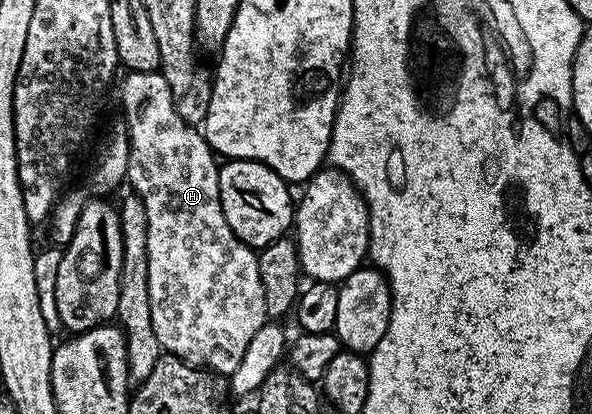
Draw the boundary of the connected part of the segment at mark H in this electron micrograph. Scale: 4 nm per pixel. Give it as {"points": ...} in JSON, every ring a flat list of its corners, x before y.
{"points":[[159,71,126,72,124,76,121,105,129,124,127,185,147,211,147,281,155,339,159,339,166,354,202,370,228,375,239,367,255,331,267,324,257,253,231,231,219,195,218,158,206,143,204,132,188,125,179,115,165,76]]}

